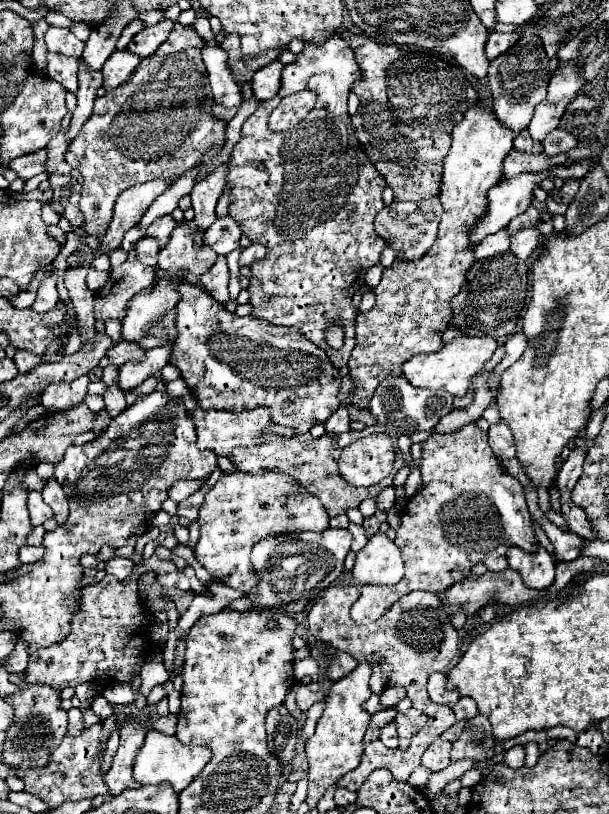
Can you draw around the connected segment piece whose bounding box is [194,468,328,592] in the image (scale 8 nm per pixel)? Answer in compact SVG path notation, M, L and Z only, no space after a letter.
M242 470L222 474L220 480L214 484L214 488L206 494L200 514L198 514L198 526L200 526L200 538L194 548L196 560L212 574L218 576L218 580L234 590L248 592L256 580L252 578L252 566L250 566L250 548L266 536L282 534L282 532L298 532L298 530L314 530L322 532L328 528L328 514L322 506L322 502L304 490L304 486L296 484L294 478L288 478L282 470L268 470L262 474L248 474Z

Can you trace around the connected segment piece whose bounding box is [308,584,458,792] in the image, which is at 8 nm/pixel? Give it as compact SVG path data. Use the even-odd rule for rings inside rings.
M360 584L358 586L330 586L330 588L326 588L324 596L318 602L314 602L308 612L308 628L310 628L312 636L334 650L348 652L356 660L366 660L370 664L378 664L384 674L386 684L406 688L408 698L412 700L412 708L424 712L428 716L428 722L424 724L424 728L418 734L412 736L410 748L406 751L389 749L383 746L379 739L370 742L364 748L358 768L354 768L352 772L344 774L338 780L338 786L354 790L354 792L378 768L386 768L388 772L392 772L392 776L396 776L398 782L408 782L410 774L418 768L420 758L422 758L424 750L428 748L428 744L432 744L444 730L448 730L456 722L452 708L432 702L426 692L428 676L436 670L446 670L446 666L452 662L452 658L456 656L456 650L458 650L458 632L452 626L448 614L444 614L444 602L440 602L440 596L432 594L432 592L420 592L420 590L410 592L410 594L402 596L376 622L372 622L368 626L358 626L350 618L350 608L358 600L360 588L362 588Z

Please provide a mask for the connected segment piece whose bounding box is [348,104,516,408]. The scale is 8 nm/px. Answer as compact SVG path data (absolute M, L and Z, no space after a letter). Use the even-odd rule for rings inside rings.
M476 104L466 110L464 118L454 126L452 130L452 146L444 162L444 174L442 174L442 186L440 186L440 202L444 206L440 228L438 228L438 240L434 246L426 252L426 256L418 262L400 262L396 260L390 268L384 270L380 284L374 288L376 294L376 306L370 312L364 312L356 318L356 346L350 356L350 376L356 380L356 392L350 398L358 408L366 408L374 390L386 376L400 376L402 368L400 364L412 358L414 354L420 352L438 352L442 346L442 332L450 328L452 320L452 310L450 310L450 300L460 292L460 286L464 282L466 270L474 262L472 246L468 244L468 226L476 222L486 212L486 192L496 186L502 178L502 160L512 150L512 140L514 132L504 128L502 122L492 114L492 110L484 108L482 104Z

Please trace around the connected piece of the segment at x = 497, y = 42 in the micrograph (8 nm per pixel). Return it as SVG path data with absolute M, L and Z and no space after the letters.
M514 32L514 34L490 34L490 38L486 42L486 56L490 60L494 60L502 52L506 52L518 38L520 38L520 32Z

